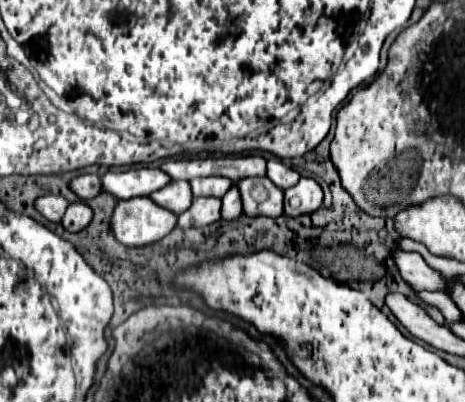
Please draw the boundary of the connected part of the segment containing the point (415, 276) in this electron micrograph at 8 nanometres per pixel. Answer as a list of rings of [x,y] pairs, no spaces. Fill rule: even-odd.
[[[401,248],[391,250],[389,258],[393,258],[401,278],[413,290],[445,290],[445,278],[437,270],[429,268],[421,254],[405,252]]]

